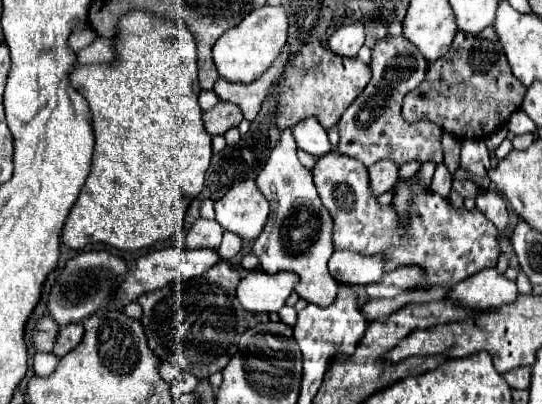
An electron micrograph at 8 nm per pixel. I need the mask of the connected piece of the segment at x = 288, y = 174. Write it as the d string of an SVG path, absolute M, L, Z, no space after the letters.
M290 130L282 132L278 146L272 150L266 166L258 174L256 184L270 202L268 222L252 244L252 254L260 260L260 268L268 274L282 270L300 274L300 284L296 290L298 296L318 306L330 306L338 290L336 280L328 272L328 260L334 252L334 220L316 192L312 172L296 158L296 142Z

